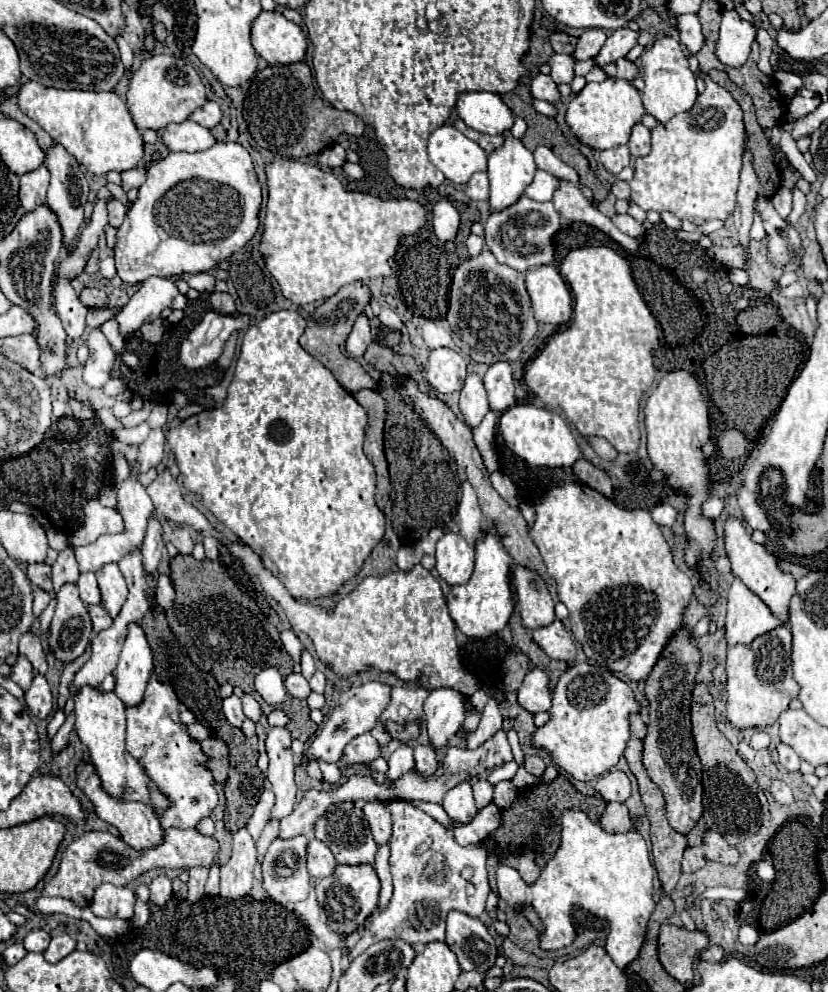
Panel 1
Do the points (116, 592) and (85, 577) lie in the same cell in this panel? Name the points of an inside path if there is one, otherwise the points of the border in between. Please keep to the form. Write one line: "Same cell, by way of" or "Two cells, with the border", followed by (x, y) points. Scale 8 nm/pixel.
Two cells, with the border (95, 571), (97, 583), (101, 592), (101, 604)

